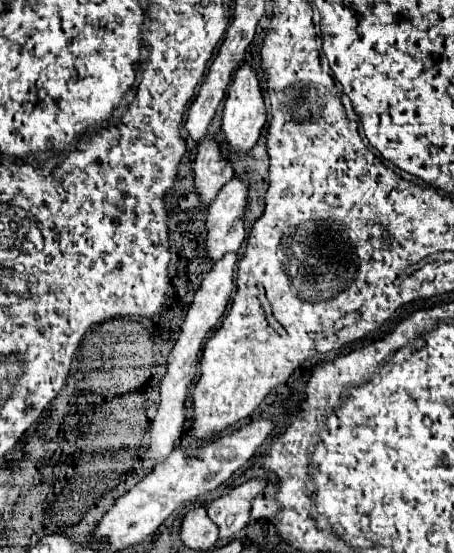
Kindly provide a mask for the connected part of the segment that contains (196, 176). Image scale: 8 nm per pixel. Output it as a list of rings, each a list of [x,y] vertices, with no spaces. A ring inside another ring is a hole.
[[[205,137],[199,143],[199,153],[193,163],[193,191],[199,195],[201,207],[207,207],[231,177],[231,163],[223,157],[219,143]]]

